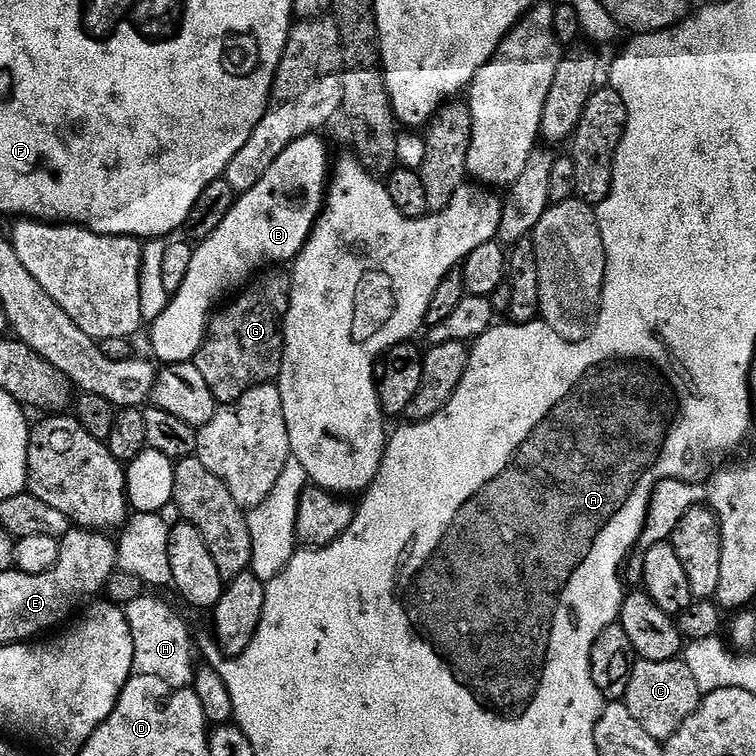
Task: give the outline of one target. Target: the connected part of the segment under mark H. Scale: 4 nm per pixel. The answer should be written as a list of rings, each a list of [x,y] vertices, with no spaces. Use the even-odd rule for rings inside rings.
[[[151,594],[139,596],[124,609],[135,642],[133,673],[162,678],[171,688],[191,687],[195,680],[196,663],[192,658],[192,638],[185,620],[168,603]]]

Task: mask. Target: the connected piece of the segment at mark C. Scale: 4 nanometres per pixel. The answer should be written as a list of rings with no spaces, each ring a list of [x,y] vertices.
[[[637,659],[632,674],[628,677],[628,690],[622,697],[623,703],[627,704],[630,714],[634,714],[642,730],[661,742],[667,742],[680,729],[682,722],[694,714],[701,699],[698,682],[679,659],[666,662]]]

